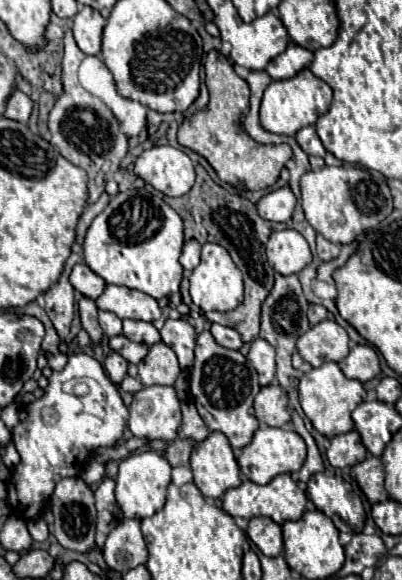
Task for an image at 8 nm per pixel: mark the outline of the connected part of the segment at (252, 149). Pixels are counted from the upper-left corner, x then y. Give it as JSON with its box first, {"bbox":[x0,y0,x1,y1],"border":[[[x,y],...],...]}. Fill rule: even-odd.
{"bbox":[177,51,293,191],"border":[[[209,51],[207,59],[205,59],[205,85],[209,89],[209,105],[201,111],[197,111],[193,117],[185,119],[183,125],[179,127],[177,139],[183,147],[199,153],[201,157],[205,157],[209,161],[209,165],[215,169],[215,173],[219,175],[221,181],[237,187],[237,189],[249,189],[249,191],[257,191],[257,189],[265,189],[271,187],[277,179],[281,169],[285,167],[285,163],[293,157],[293,151],[289,145],[261,145],[257,141],[253,141],[247,131],[243,129],[243,117],[249,111],[249,85],[245,79],[241,79],[235,71],[233,65],[217,51]]]}

